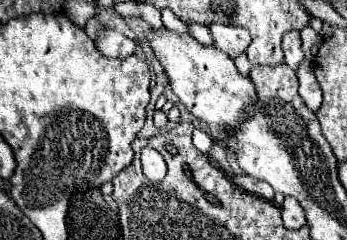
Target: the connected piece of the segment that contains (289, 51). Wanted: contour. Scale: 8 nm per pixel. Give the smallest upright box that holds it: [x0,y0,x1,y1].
[282,30,304,70]

